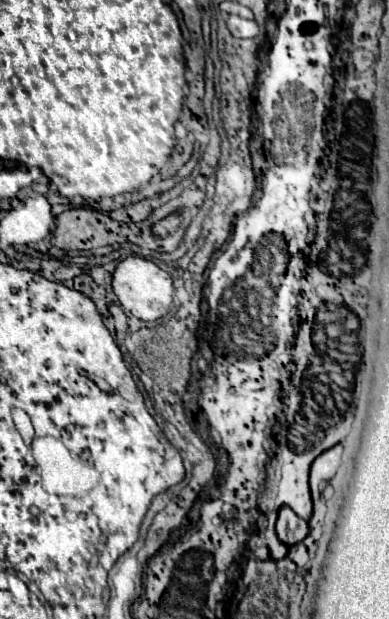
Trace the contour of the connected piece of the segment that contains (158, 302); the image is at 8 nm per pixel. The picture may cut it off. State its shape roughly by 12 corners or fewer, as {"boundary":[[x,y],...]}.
{"boundary":[[130,256],[114,270],[126,312],[158,320],[170,310],[168,272]]}

